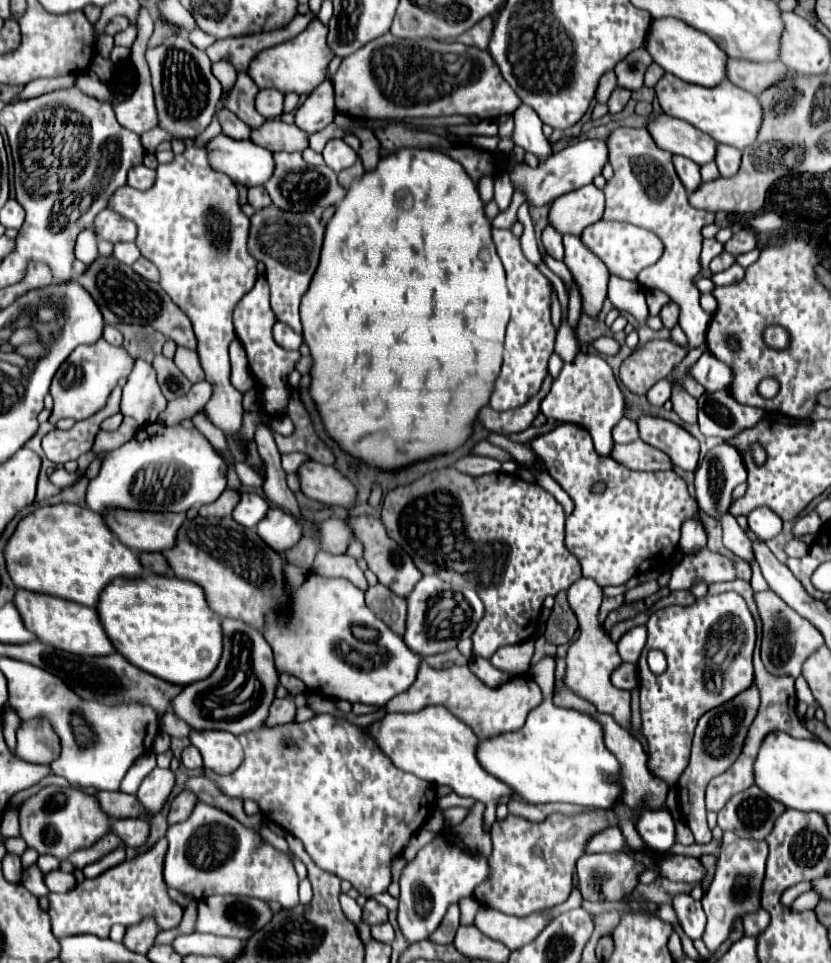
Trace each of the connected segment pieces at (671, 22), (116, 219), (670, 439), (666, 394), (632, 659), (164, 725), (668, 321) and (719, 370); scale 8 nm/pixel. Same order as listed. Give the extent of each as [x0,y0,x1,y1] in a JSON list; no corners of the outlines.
[[646,18,728,88],[94,210,138,242],[636,416,700,470],[646,378,670,406],[618,626,646,664],[160,710,192,738],[660,302,678,328],[690,352,732,392]]

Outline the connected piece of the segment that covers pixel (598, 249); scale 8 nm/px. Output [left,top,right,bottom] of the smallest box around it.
[582,220,664,280]

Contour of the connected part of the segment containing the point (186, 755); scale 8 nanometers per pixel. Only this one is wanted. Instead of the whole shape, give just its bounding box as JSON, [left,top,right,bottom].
[182,746,202,768]

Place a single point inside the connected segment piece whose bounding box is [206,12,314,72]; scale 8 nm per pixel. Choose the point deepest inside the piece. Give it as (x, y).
(239, 52)

